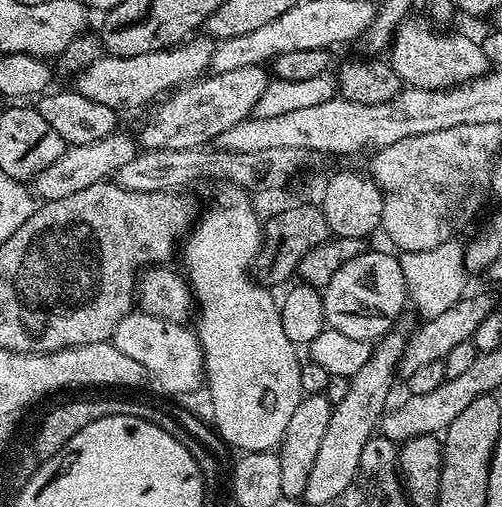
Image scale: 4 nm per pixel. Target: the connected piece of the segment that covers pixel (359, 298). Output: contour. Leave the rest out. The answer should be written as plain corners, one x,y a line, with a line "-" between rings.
364,250
337,270
336,275
329,280
329,284
322,289
324,316
326,325
357,340
370,342
382,338
402,312
409,298
409,287
405,284
404,273
401,270
398,257
393,253
379,252
377,250

